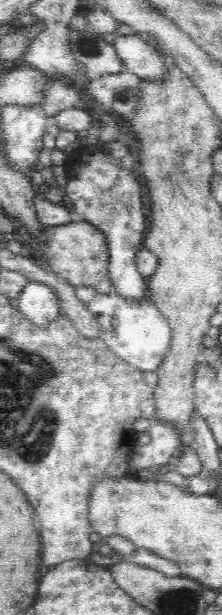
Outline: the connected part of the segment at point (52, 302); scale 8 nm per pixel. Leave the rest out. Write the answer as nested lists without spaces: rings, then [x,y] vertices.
[[[28,282],[18,297],[18,310],[33,325],[46,326],[60,314],[56,292],[39,282]]]

